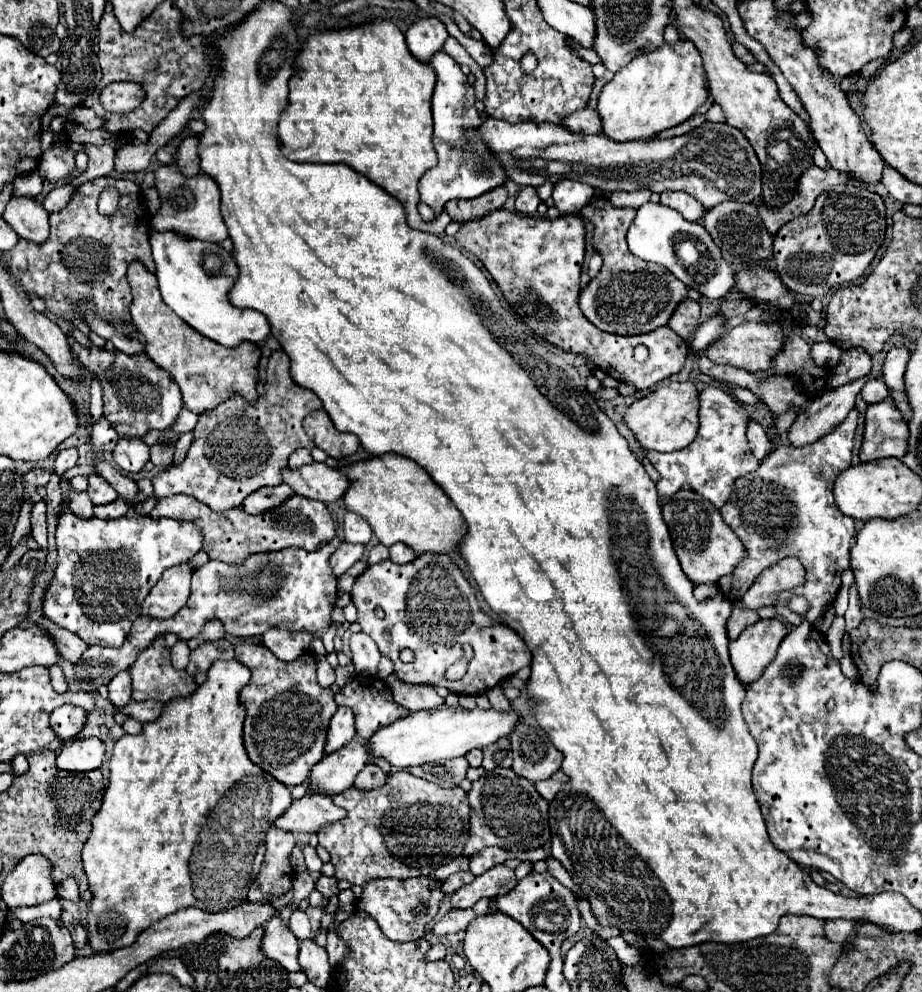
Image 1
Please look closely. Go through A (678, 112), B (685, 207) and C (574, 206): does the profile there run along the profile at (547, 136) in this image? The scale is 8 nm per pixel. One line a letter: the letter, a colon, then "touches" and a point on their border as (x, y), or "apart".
A: touches (627, 140)
B: touches (687, 193)
C: touches (575, 179)

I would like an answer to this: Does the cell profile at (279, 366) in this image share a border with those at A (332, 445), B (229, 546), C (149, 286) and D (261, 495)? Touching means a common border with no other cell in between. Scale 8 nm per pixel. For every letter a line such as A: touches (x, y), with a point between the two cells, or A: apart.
A: touches (303, 426)
B: touches (200, 501)
C: touches (228, 397)
D: touches (259, 488)

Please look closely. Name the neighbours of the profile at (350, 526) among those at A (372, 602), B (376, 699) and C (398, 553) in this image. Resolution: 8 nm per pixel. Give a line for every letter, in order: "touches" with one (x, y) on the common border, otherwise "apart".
A: apart
B: apart
C: apart

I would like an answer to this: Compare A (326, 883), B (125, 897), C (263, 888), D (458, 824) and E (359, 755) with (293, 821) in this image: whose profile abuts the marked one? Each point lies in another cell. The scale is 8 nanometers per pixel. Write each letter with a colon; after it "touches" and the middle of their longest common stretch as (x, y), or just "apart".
A: apart
B: touches (282, 813)
C: touches (283, 829)
D: touches (337, 820)
E: touches (319, 795)

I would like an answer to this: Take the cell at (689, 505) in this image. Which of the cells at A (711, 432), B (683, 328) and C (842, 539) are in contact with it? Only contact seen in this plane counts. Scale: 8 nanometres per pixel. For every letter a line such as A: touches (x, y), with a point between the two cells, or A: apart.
A: touches (705, 498)
B: apart
C: touches (741, 543)

